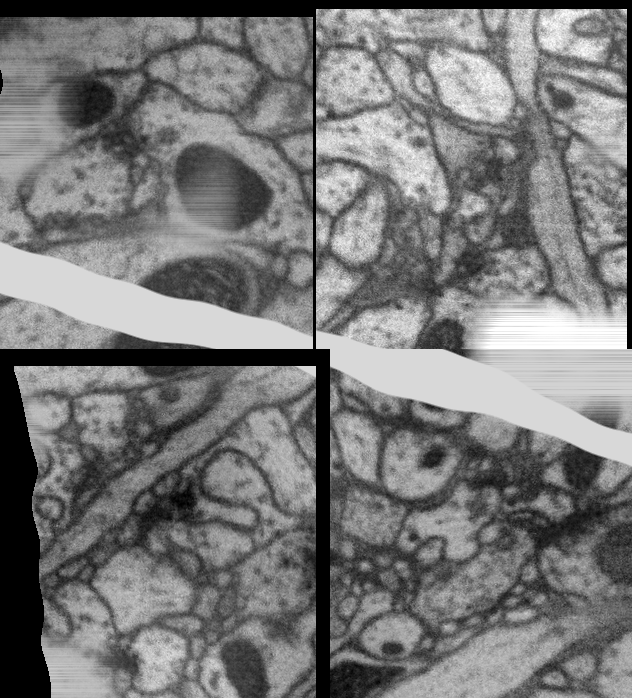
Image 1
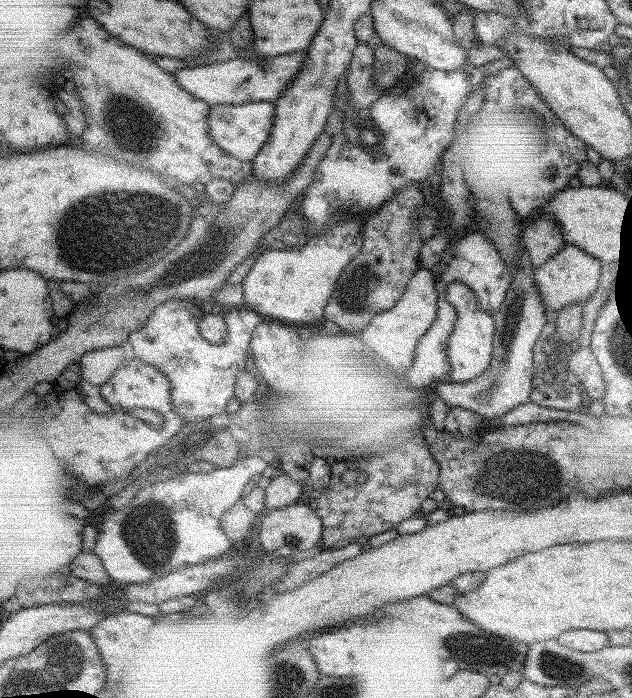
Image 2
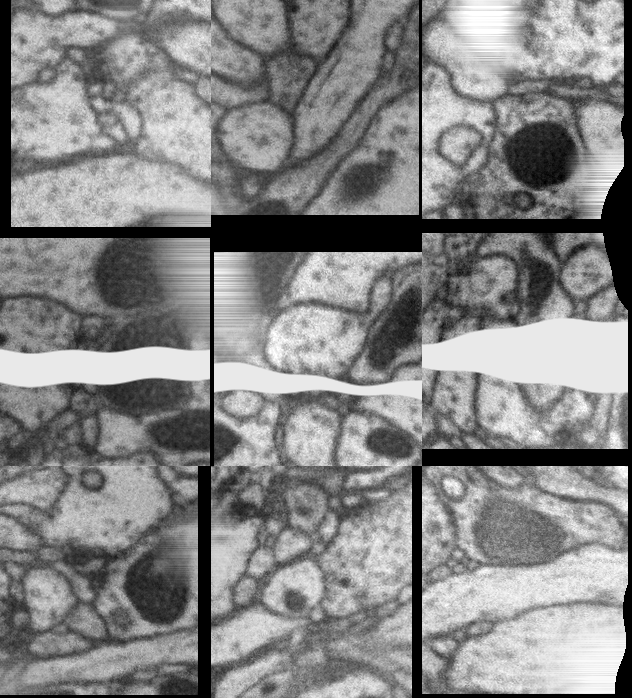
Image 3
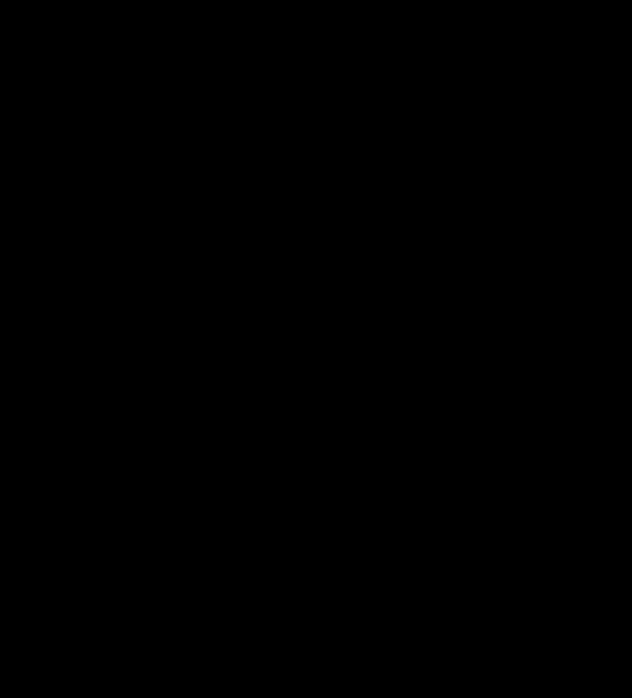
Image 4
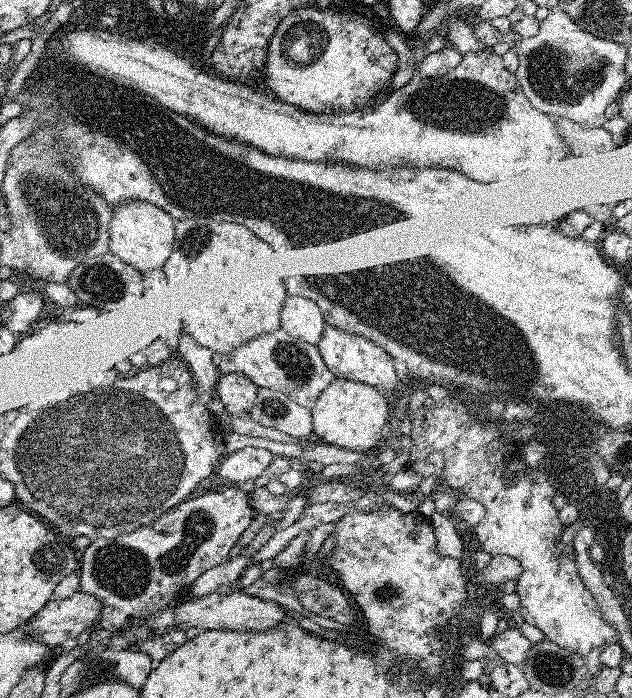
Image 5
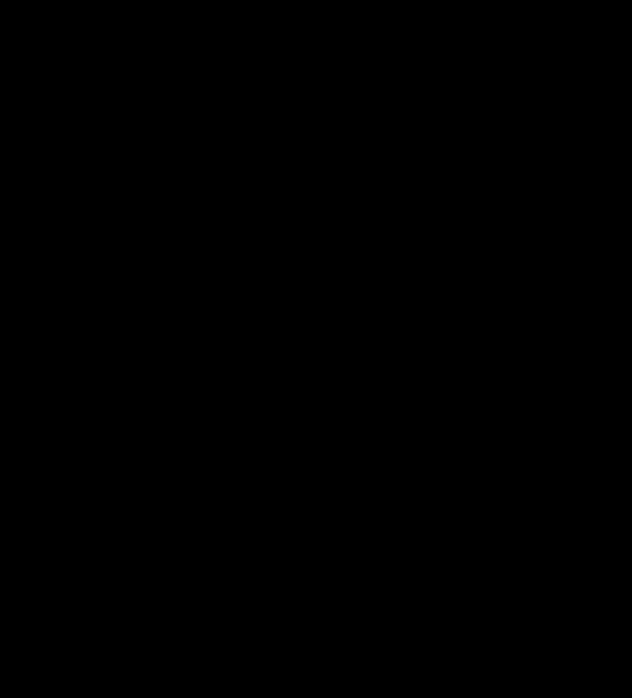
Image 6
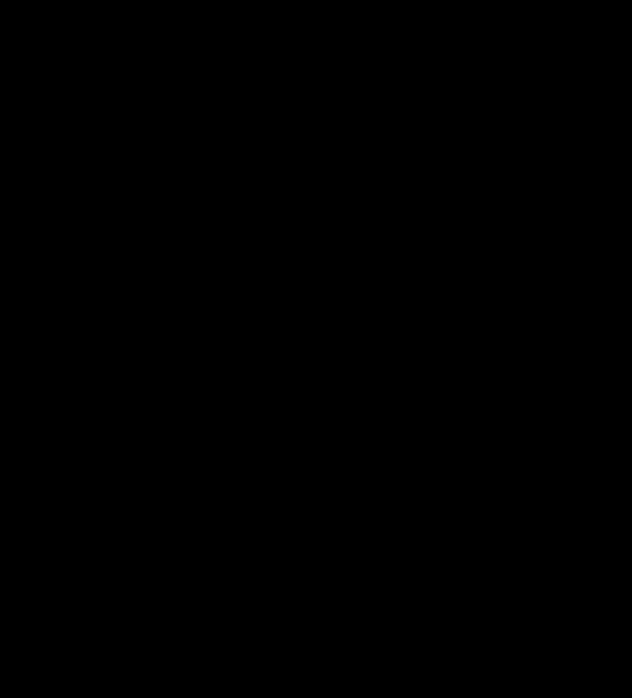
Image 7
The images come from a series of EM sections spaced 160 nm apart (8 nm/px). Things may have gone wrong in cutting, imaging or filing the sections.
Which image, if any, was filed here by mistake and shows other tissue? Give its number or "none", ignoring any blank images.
5

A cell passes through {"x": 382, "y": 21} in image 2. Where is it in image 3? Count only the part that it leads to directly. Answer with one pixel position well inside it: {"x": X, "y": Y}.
{"x": 470, "y": 77}

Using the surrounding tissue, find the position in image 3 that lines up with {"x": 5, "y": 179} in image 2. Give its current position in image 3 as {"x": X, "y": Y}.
{"x": 42, "y": 196}

